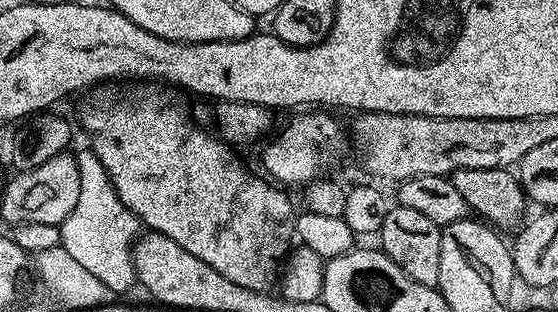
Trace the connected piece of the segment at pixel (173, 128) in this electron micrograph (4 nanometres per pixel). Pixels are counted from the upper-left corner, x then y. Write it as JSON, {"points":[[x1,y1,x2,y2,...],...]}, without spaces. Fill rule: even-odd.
{"points":[[110,84,93,87,94,110,83,116,82,126,90,137,89,149,106,169,119,199,138,217,143,227,176,240,176,244,192,252,196,260,204,260,204,264,216,268,220,276,228,276,232,284,249,290,269,291,270,285,279,281,280,271,296,238,296,209,286,195,289,193,265,177,250,178,227,143,199,128,192,118,190,123,189,116,180,107,162,102,160,95,134,94,129,102,112,87]]}

